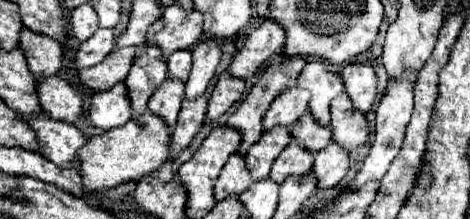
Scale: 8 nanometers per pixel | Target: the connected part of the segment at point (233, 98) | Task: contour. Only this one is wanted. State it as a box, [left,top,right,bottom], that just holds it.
[207,72,245,120]

